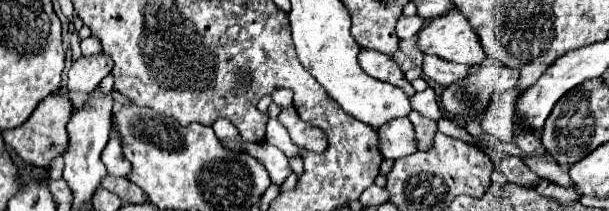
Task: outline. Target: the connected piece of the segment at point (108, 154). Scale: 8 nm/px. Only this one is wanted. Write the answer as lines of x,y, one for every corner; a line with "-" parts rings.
110,137
104,153
102,153
102,161
108,169
108,175
112,177
128,177
128,173
132,171
132,163
124,157
122,153
122,145
120,145
120,139
114,139

